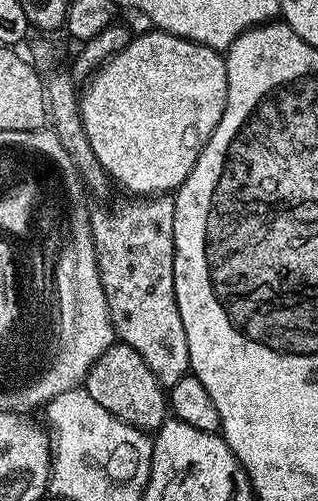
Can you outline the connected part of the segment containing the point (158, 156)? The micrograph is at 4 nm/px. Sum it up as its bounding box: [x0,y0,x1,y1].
[78,28,227,195]

